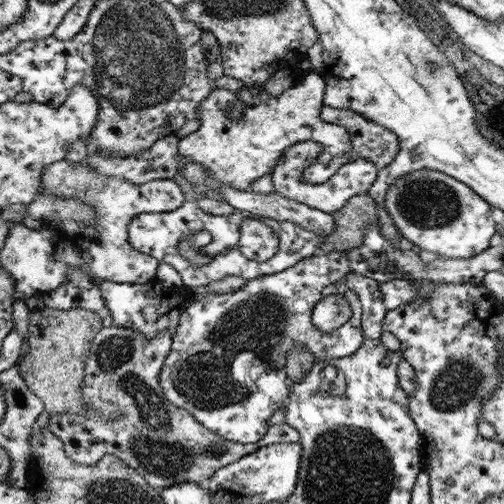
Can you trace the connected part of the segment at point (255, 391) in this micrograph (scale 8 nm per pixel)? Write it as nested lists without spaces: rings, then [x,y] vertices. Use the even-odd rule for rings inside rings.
[[[333,251],[327,254],[319,253],[309,256],[308,258],[303,258],[294,266],[276,274],[269,274],[258,278],[254,277],[252,280],[247,280],[244,283],[244,286],[236,291],[221,292],[216,286],[214,290],[206,291],[202,299],[192,302],[190,306],[180,314],[178,330],[176,330],[176,334],[172,339],[171,352],[166,358],[164,366],[162,366],[159,374],[159,385],[161,386],[162,392],[172,404],[187,410],[201,426],[208,428],[212,434],[242,444],[255,443],[257,440],[260,440],[260,438],[266,435],[266,432],[269,430],[268,419],[274,417],[273,414],[281,406],[282,400],[289,395],[287,385],[288,380],[284,372],[286,367],[286,357],[288,357],[288,353],[292,351],[292,346],[304,346],[304,349],[308,349],[308,351],[314,353],[314,356],[318,361],[338,359],[339,357],[354,354],[358,348],[361,348],[361,344],[364,342],[361,326],[361,302],[356,291],[352,290],[352,288],[348,288],[345,276],[349,272],[351,272],[351,268],[347,257],[347,251]],[[332,294],[338,294],[341,295],[342,298],[346,298],[346,302],[350,304],[350,309],[352,309],[352,317],[348,320],[346,325],[332,331],[332,333],[322,333],[322,331],[318,331],[318,328],[314,327],[314,323],[312,323],[312,314],[314,314],[314,308],[317,306],[318,302],[324,300],[326,297],[332,296]]]

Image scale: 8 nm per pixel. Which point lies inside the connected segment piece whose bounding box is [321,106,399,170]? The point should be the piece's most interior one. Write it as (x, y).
(376, 143)

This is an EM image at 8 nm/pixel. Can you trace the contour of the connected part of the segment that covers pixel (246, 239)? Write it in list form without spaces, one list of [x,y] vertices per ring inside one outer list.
[[[258,218],[244,219],[238,246],[247,259],[266,262],[279,251],[278,233]]]

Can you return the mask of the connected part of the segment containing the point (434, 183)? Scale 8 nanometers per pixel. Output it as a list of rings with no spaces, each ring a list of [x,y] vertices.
[[[422,168],[398,178],[386,191],[385,206],[400,234],[410,244],[446,259],[469,259],[480,254],[490,247],[490,238],[497,232],[498,225],[492,219],[492,208],[485,199],[466,183],[437,170]]]

